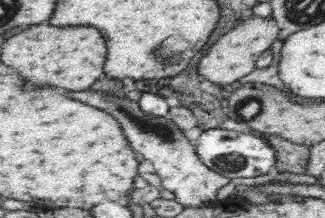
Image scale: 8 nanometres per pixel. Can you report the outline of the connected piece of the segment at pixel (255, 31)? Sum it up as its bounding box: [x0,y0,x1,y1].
[197,17,278,87]

